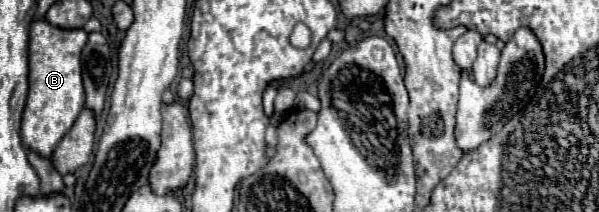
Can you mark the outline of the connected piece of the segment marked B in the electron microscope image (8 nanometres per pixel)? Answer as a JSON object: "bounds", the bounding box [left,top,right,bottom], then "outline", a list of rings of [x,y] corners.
{"bounds":[21,20,87,156],"outline":[[[43,20],[31,22],[29,40],[29,94],[21,120],[21,142],[27,150],[51,156],[59,140],[69,132],[85,106],[85,90],[81,80],[81,50],[87,32],[81,28],[65,30]]]}

